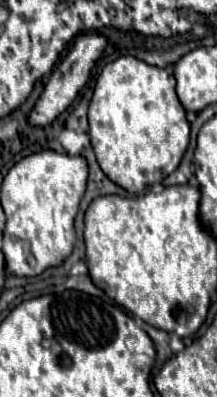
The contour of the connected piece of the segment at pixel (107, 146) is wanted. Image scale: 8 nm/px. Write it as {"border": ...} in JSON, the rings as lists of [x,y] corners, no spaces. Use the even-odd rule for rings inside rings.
{"border":[[[120,56],[98,76],[88,110],[92,148],[104,174],[132,194],[170,176],[190,144],[190,124],[174,88],[176,78],[168,68],[150,66],[134,56]]]}

